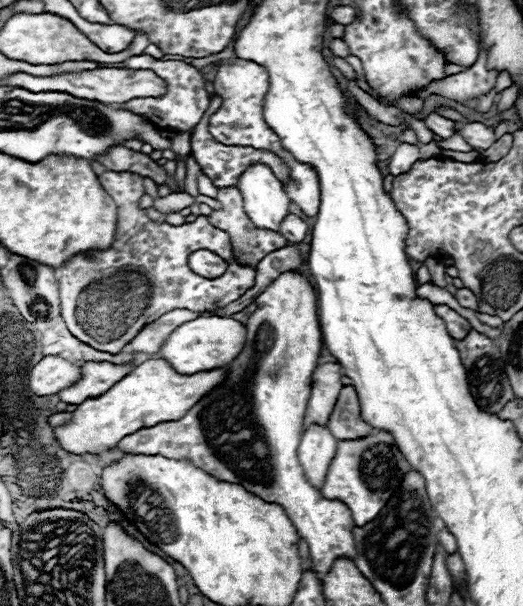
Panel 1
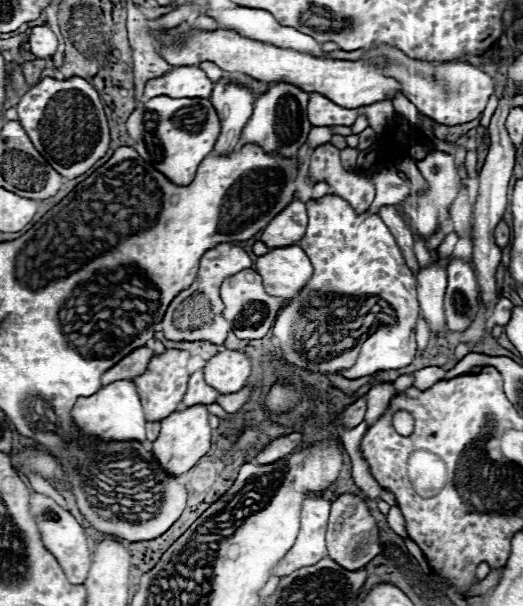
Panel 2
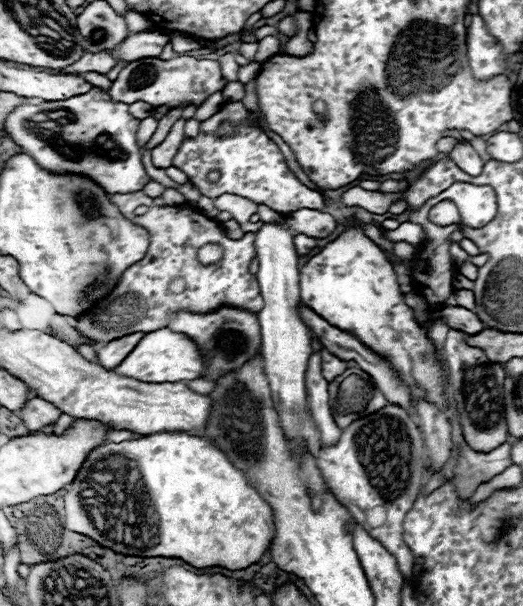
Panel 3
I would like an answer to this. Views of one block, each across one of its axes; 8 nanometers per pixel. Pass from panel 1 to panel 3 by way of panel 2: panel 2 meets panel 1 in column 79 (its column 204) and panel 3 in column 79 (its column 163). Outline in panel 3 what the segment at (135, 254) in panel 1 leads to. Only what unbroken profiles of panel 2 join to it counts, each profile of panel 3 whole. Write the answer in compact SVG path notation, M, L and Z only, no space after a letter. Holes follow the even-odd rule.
M140 192L130 194L114 194L110 198L120 212L136 226L142 226L150 234L150 246L146 256L136 262L136 266L130 266L124 272L124 278L116 284L116 290L112 294L96 304L96 308L88 314L84 314L80 320L76 320L76 330L92 338L96 342L110 342L114 338L122 338L132 332L152 332L162 326L166 326L168 312L210 312L220 306L240 306L252 312L260 312L264 306L258 280L248 272L250 260L256 254L254 240L256 236L252 232L246 232L240 240L230 240L222 232L222 226L204 216L198 208L192 206L156 206L150 196ZM146 204L148 212L144 216L136 216L134 208ZM204 244L218 244L222 248L222 260L216 264L200 264L198 262L198 250ZM174 280L184 282L182 292L172 292L170 286ZM140 318L152 318L152 320L140 320Z

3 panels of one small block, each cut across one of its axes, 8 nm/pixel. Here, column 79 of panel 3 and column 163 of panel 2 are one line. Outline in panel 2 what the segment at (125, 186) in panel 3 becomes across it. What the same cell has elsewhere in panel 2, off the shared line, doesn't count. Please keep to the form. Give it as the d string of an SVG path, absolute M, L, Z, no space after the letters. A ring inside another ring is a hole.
M160 96L160 98L152 98L146 104L138 104L138 108L130 114L130 118L126 120L126 128L130 138L134 140L134 148L136 152L148 162L152 164L156 170L160 170L170 182L178 184L178 186L188 186L194 180L196 168L200 166L200 162L212 152L218 136L220 136L220 118L214 110L214 106L210 104L208 98L168 98L168 96Z

